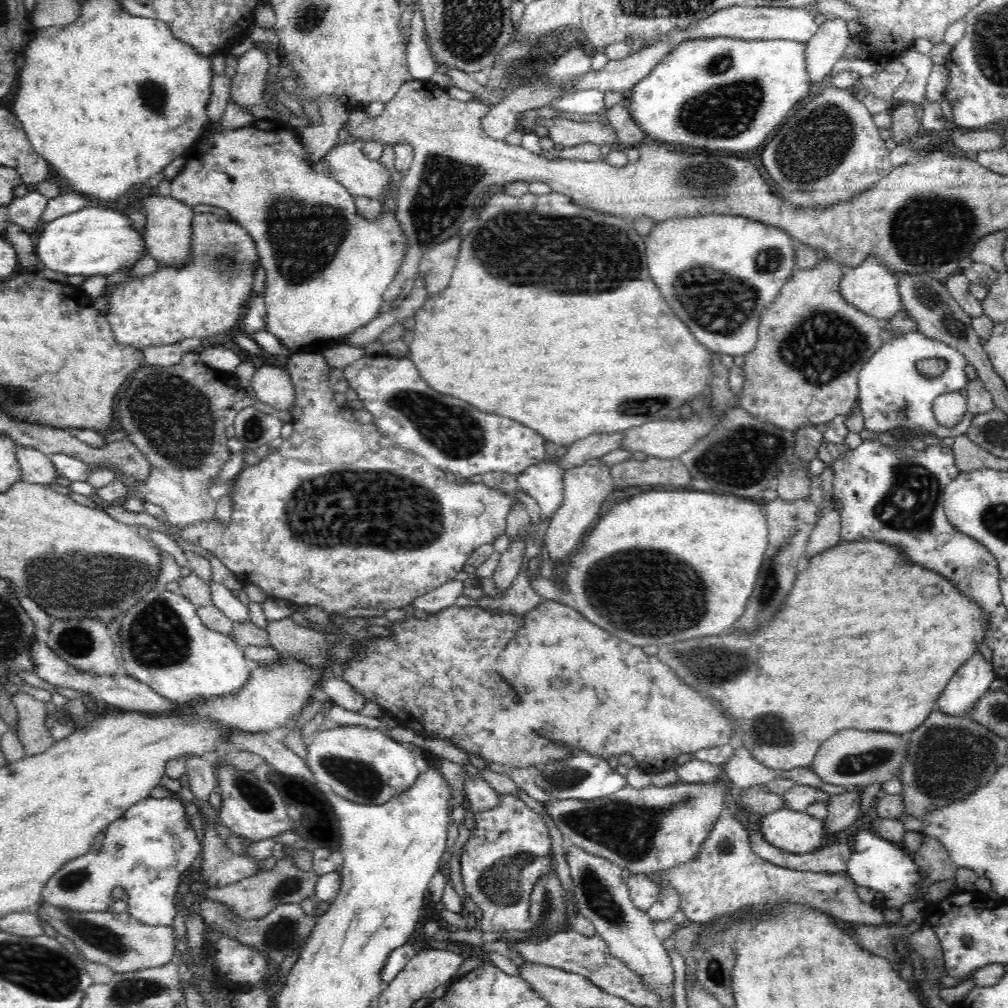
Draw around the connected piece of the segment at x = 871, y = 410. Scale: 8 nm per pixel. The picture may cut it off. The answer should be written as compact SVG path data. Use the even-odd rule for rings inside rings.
M908 332L898 337L886 338L882 343L882 346L878 348L876 352L872 355L870 360L866 361L866 364L862 366L860 374L858 376L858 404L861 408L863 414L863 421L865 426L865 435L878 436L880 438L889 441L895 450L902 453L911 452L910 444L906 442L907 439L914 438L914 436L926 436L926 434L934 434L941 440L951 441L954 437L964 434L967 432L968 428L972 425L971 416L966 420L962 420L955 424L954 426L948 427L940 425L934 416L934 411L932 410L934 401L939 396L943 394L948 394L949 392L963 392L966 383L970 380L966 376L967 360L965 356L958 352L955 348L940 342L939 340L934 340L933 338L928 338L924 334L916 332ZM924 358L943 358L947 362L947 369L939 377L923 377L920 372L916 369L916 364ZM896 428L908 428L910 430L909 438L904 436L902 433L897 433Z

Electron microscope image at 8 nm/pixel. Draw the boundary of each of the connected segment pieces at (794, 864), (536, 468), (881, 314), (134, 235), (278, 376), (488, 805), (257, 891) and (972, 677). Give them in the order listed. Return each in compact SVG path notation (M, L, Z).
M759 819L750 825L749 839L752 850L760 858L790 870L844 874L847 872L850 852L852 852L852 848L846 844L826 845L822 850L816 849L803 855L786 852L764 840L759 830Z
M541 461L538 465L531 465L517 477L516 490L522 489L530 495L540 507L541 522L550 522L564 503L565 476L564 469L557 463Z
M878 258L867 259L864 264L860 264L856 268L848 268L845 271L840 280L840 293L856 309L885 323L903 309L900 289L898 289L898 275L883 266Z
M86 207L78 212L43 223L35 239L35 253L42 264L52 271L65 275L110 276L118 271L133 268L142 258L145 248L143 234L132 229L128 214L117 209Z
M262 365L253 374L251 387L260 406L267 410L289 411L294 404L294 385L284 368Z
M466 775L465 794L470 808L468 812L465 812L464 824L473 832L475 829L474 814L496 808L500 804L500 793L483 778L470 779Z
M285 853L270 871L260 872L221 887L208 887L206 883L194 881L189 885L189 892L203 894L206 899L224 903L241 919L251 921L268 916L280 904L300 904L305 899L315 900L315 884L314 871L301 871L296 867L292 853Z
M976 654L950 680L938 698L938 710L948 716L966 717L976 702L988 692L994 678L993 664L988 663L984 655Z

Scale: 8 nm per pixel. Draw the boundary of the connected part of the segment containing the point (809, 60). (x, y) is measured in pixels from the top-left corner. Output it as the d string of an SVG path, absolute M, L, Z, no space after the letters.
M842 18L826 20L819 26L816 34L806 42L806 69L812 85L826 85L836 66L843 58L850 42L847 21Z

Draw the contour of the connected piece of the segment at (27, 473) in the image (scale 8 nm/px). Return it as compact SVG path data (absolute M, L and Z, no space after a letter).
M17 444L17 459L21 472L21 480L26 483L33 483L38 485L56 484L56 479L60 477L52 465L52 461L48 455L28 446Z

